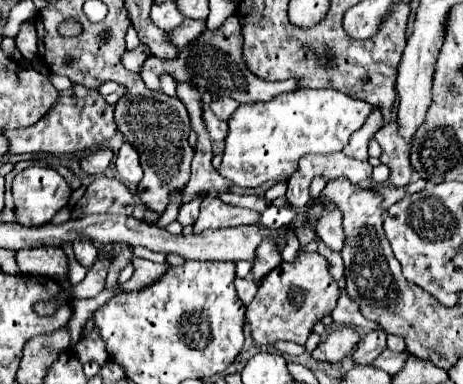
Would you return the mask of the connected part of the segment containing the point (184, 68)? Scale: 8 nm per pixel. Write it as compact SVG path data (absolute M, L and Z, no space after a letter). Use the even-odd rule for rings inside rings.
M229 16L221 24L221 30L205 30L205 34L201 34L201 38L197 38L197 42L193 42L193 46L181 48L181 54L177 58L173 58L173 62L161 62L161 58L149 56L141 70L141 78L143 78L145 86L149 90L161 90L159 88L161 74L169 74L175 82L193 82L199 90L211 92L213 96L223 96L223 94L233 96L241 104L243 102L247 102L247 104L267 102L283 92L297 90L293 80L265 82L265 80L257 78L253 72L249 72L249 68L243 60L243 34L241 34L237 16ZM201 50L205 56L201 56Z

